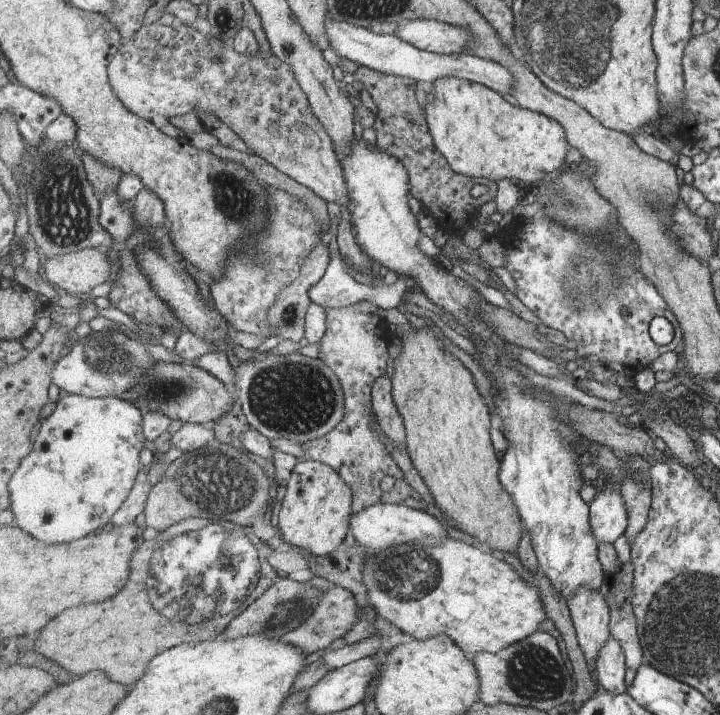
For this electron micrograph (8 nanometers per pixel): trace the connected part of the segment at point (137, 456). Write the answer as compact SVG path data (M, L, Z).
M69 393L42 421L35 450L23 459L11 479L11 511L15 524L49 544L81 540L87 534L107 528L135 488L143 466L141 450L145 450L145 440L143 414L133 402L117 397L97 398Z

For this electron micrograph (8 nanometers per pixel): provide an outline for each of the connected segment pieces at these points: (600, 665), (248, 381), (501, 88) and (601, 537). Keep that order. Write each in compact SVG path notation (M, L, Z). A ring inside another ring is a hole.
M611 636L609 642L605 644L605 648L599 652L599 658L597 658L595 665L595 672L598 677L597 685L615 695L627 690L625 650L615 636Z
M294 352L289 355L263 354L259 364L233 364L237 400L253 429L269 440L308 443L333 432L345 418L345 392L341 382L321 360Z
M328 14L325 20L327 36L335 52L361 66L367 66L370 69L377 70L385 74L393 74L401 77L413 78L413 80L423 80L430 85L434 84L439 78L445 76L457 76L468 79L471 82L487 85L501 94L511 95L515 76L511 70L499 62L485 60L475 55L433 53L423 51L413 44L409 44L399 38L397 35L383 35L371 32L369 27L357 26L347 22L347 20L335 20L331 14Z
M608 482L607 489L601 491L590 503L591 528L600 544L615 544L628 527L628 512L619 485Z

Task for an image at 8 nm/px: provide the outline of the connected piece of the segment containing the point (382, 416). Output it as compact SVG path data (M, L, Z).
M386 374L373 382L371 409L374 411L383 434L399 448L408 446L404 418L401 416L393 396L392 378Z

